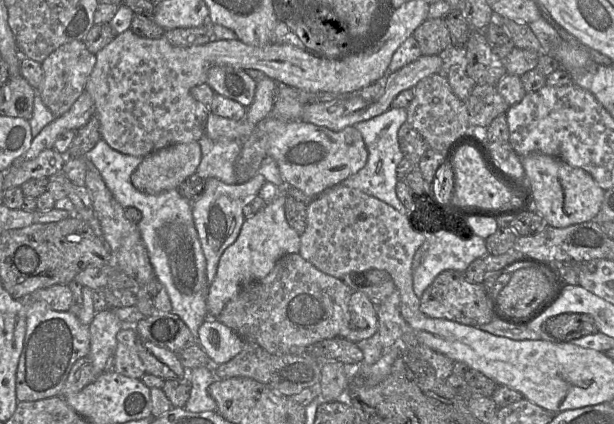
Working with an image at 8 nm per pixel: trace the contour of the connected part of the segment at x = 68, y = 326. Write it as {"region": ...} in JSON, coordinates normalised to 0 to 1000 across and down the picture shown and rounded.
{"region":[[[73,712],[41,715],[42,781],[26,877],[31,948],[98,932],[121,856],[145,837],[147,776],[112,733],[90,733]]]}

